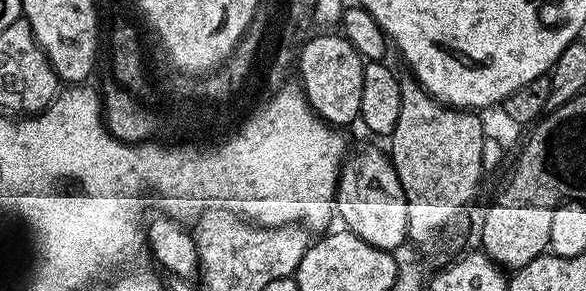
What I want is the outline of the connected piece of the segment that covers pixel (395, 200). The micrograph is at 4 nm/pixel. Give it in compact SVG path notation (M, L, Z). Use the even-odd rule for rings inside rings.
M360 148L353 156L345 159L340 169L340 183L336 186L334 212L344 219L343 227L353 232L362 242L378 246L378 250L395 253L396 248L408 240L408 219L406 218L406 194L391 159L376 148Z

